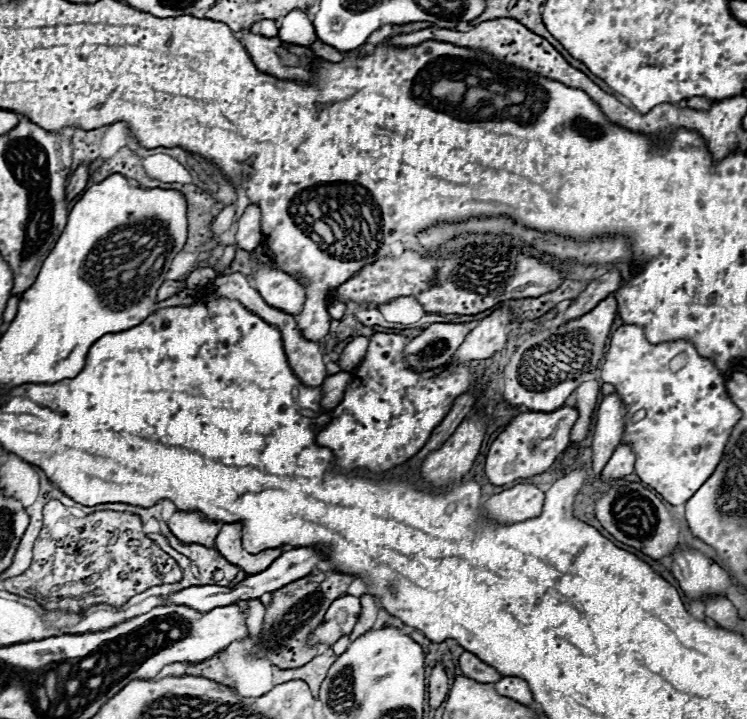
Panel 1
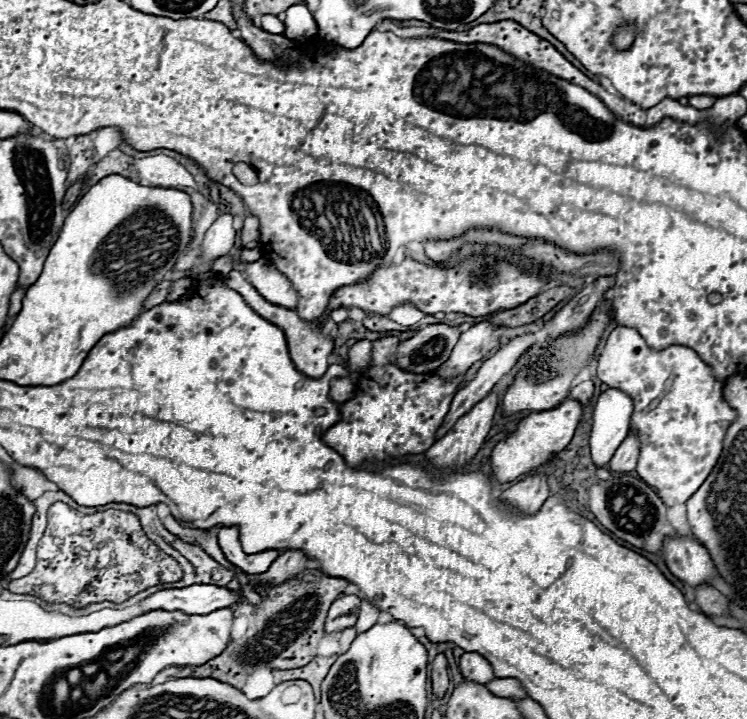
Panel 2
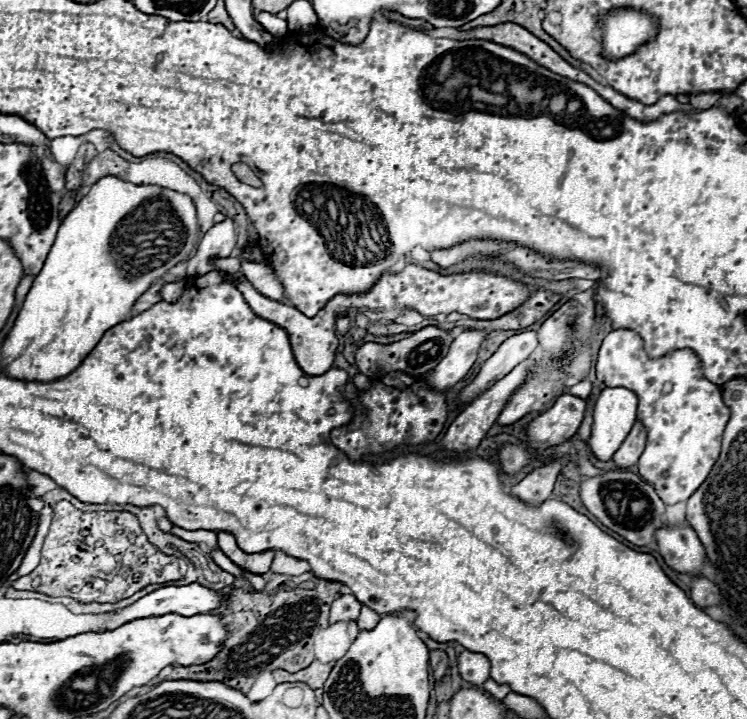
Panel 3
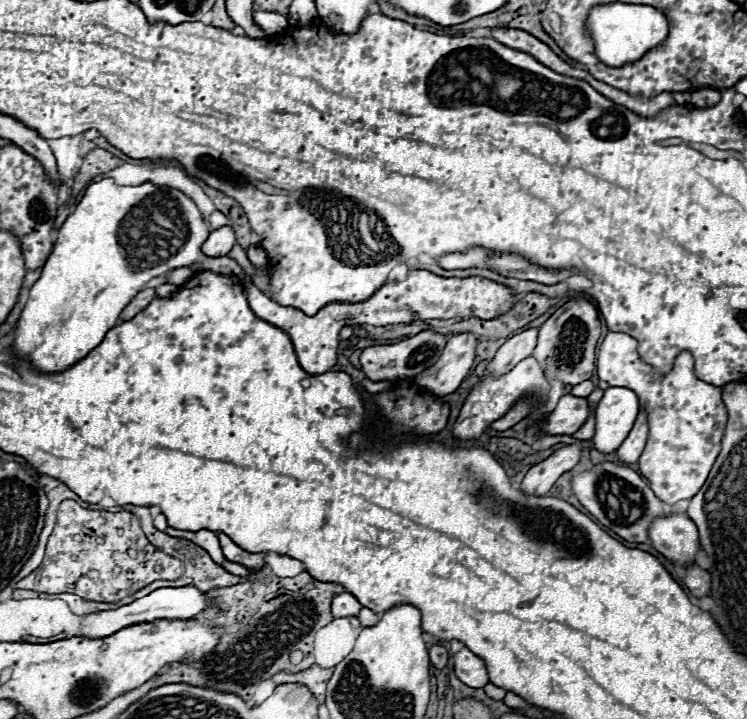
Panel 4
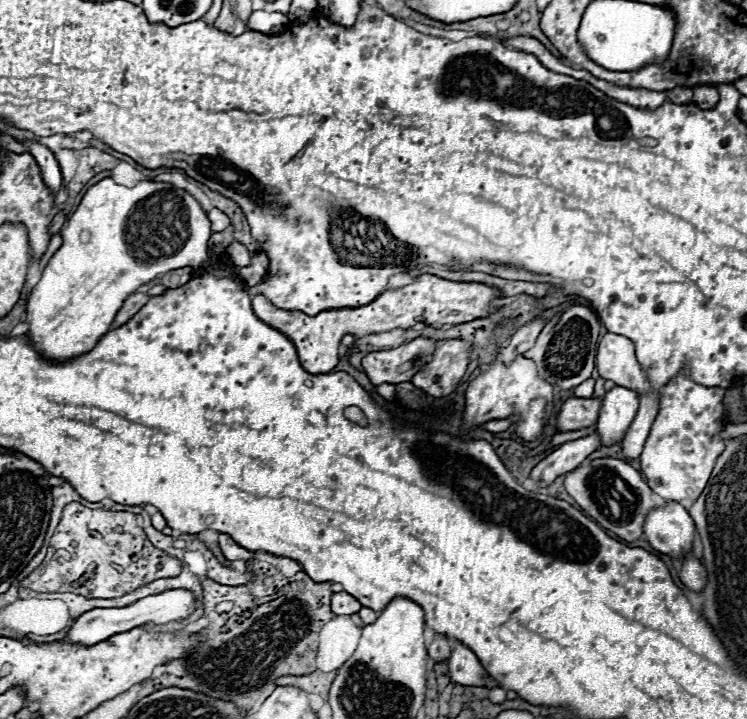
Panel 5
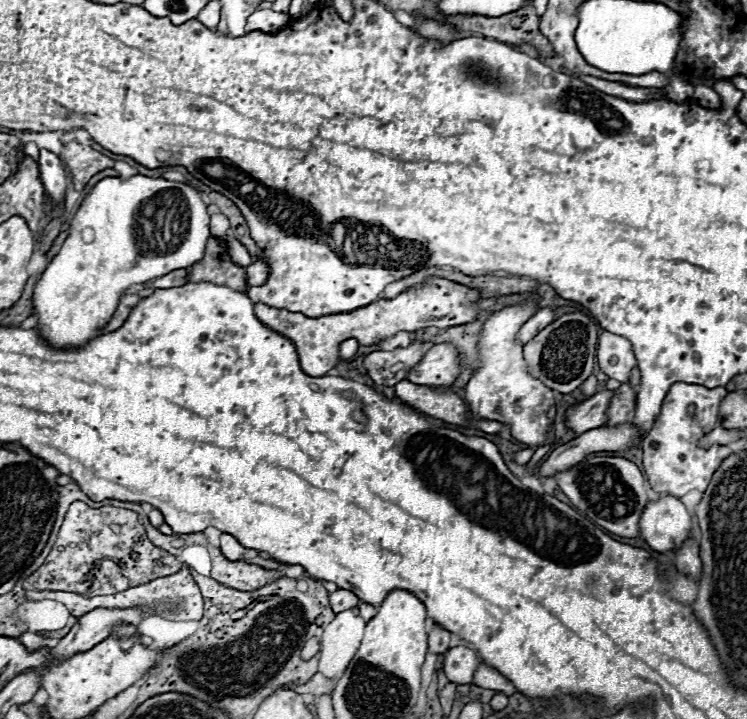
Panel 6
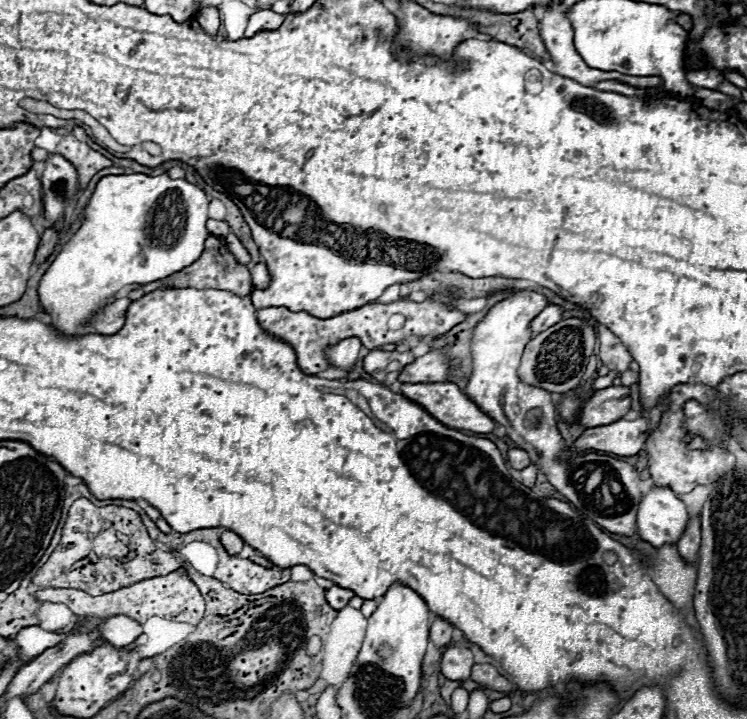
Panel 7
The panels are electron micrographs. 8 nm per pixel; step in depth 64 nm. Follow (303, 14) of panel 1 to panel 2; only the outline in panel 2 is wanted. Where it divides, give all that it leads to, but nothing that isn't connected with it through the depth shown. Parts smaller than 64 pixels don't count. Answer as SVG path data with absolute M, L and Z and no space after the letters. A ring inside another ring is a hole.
M294 4L286 10L286 32L284 36L288 36L290 40L308 40L312 36L318 34L318 26L316 26L316 20L314 16L310 14L308 6L306 4Z

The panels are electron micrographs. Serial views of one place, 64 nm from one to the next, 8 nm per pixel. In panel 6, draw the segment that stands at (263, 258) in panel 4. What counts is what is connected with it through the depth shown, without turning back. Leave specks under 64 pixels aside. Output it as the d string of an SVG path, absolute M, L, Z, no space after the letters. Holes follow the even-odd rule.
M256 260L246 268L246 280L250 286L262 286L268 280L268 264L266 260Z

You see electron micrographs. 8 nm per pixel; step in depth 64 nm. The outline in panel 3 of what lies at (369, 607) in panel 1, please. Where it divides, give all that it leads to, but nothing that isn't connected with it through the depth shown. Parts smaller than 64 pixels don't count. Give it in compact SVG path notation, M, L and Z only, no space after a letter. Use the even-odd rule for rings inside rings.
M362 606L360 618L358 618L356 622L358 622L360 630L364 630L364 628L374 628L374 626L380 622L380 614L378 614L378 612L374 612L374 610L372 610L372 608L368 608L368 606Z

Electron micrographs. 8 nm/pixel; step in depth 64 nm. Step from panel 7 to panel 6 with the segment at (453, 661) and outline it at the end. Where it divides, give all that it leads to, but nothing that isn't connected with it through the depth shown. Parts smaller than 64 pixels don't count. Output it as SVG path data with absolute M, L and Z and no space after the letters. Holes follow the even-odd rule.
M456 646L444 654L442 670L450 682L472 684L472 676L476 672L478 664L480 662L476 658L476 652L472 652L470 648L464 648L464 646Z

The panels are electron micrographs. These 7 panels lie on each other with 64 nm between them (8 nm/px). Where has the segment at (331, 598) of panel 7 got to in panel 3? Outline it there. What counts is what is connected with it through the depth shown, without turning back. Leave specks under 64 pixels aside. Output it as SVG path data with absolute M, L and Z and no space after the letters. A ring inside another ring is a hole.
M344 594L332 602L330 620L358 620L360 602L352 594Z

